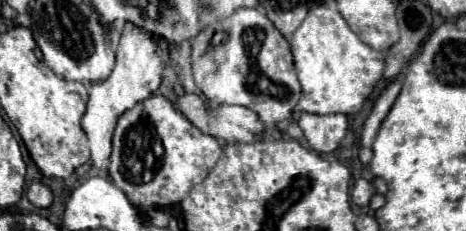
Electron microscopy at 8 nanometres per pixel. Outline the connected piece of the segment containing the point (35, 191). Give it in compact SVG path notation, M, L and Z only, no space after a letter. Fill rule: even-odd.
M32 183L30 189L28 189L28 199L30 199L30 203L36 205L36 207L50 207L50 203L52 203L52 193L50 193L50 189L48 189L46 185L42 185L42 183Z

